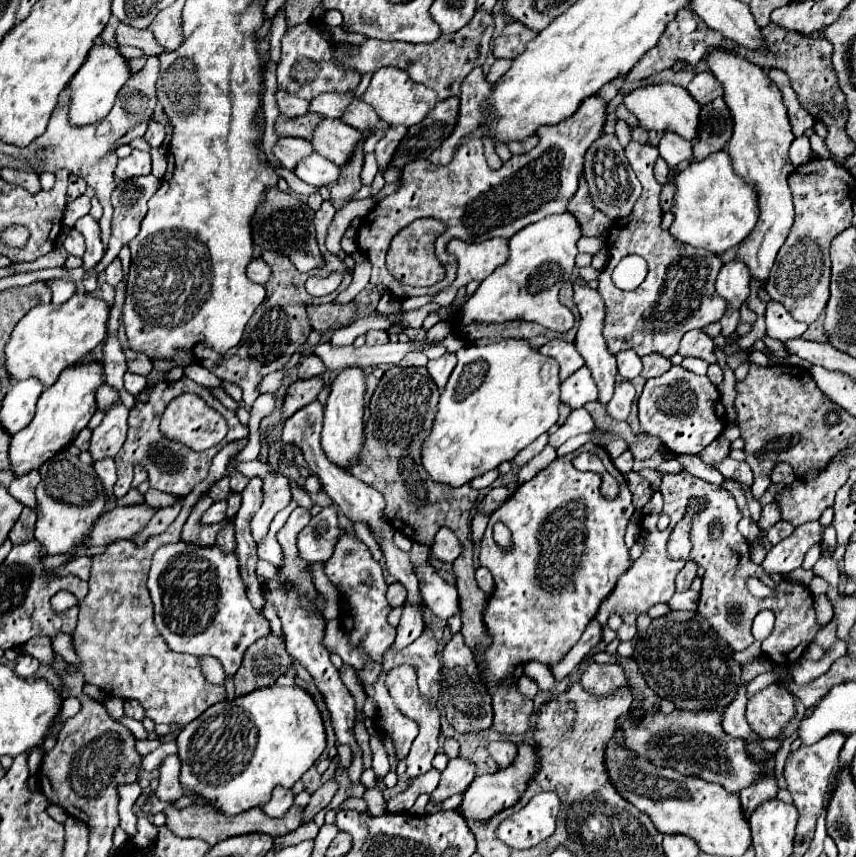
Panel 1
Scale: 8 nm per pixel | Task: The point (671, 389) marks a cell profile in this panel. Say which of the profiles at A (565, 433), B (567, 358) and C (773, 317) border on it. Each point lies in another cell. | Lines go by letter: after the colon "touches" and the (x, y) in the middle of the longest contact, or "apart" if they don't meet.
A: apart
B: apart
C: apart

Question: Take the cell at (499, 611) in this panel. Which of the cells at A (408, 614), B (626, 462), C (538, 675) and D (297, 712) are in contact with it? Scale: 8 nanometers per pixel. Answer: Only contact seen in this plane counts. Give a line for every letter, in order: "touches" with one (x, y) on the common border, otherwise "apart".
A: apart
B: touches (617, 467)
C: touches (539, 662)
D: apart

